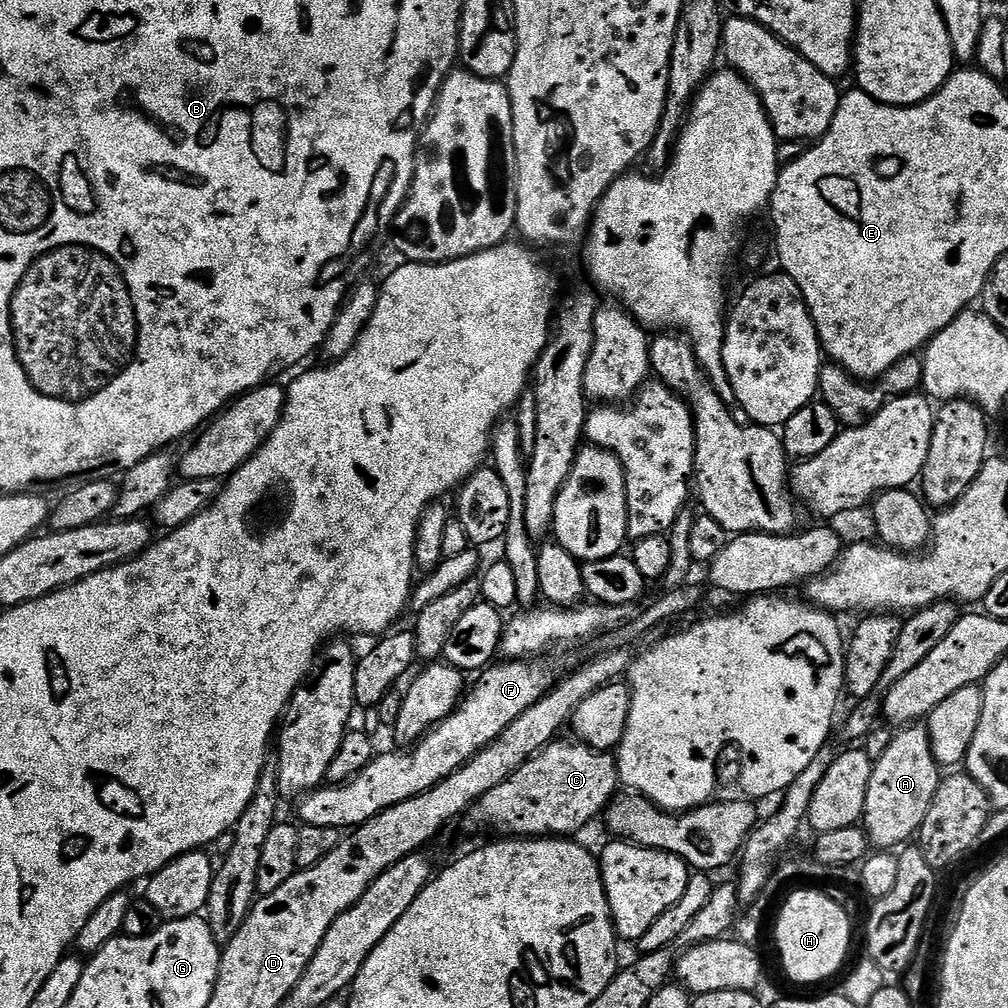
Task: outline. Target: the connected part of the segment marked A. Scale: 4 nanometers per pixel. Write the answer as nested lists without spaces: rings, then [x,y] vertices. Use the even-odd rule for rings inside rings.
[[[904,726],[893,735],[886,754],[872,765],[872,777],[864,807],[862,827],[871,843],[880,850],[896,850],[919,833],[930,813],[931,803],[942,781],[941,765],[936,763],[927,727]]]

